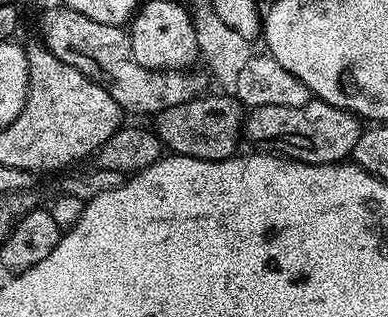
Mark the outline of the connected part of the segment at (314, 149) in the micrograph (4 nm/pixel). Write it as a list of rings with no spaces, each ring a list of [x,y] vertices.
[[[310,98],[306,104],[295,106],[259,106],[252,109],[245,117],[243,136],[250,140],[260,151],[275,156],[283,156],[291,160],[301,160],[305,164],[340,164],[348,161],[355,150],[355,142],[359,142],[363,131],[362,121],[353,112],[331,106],[327,102]]]

